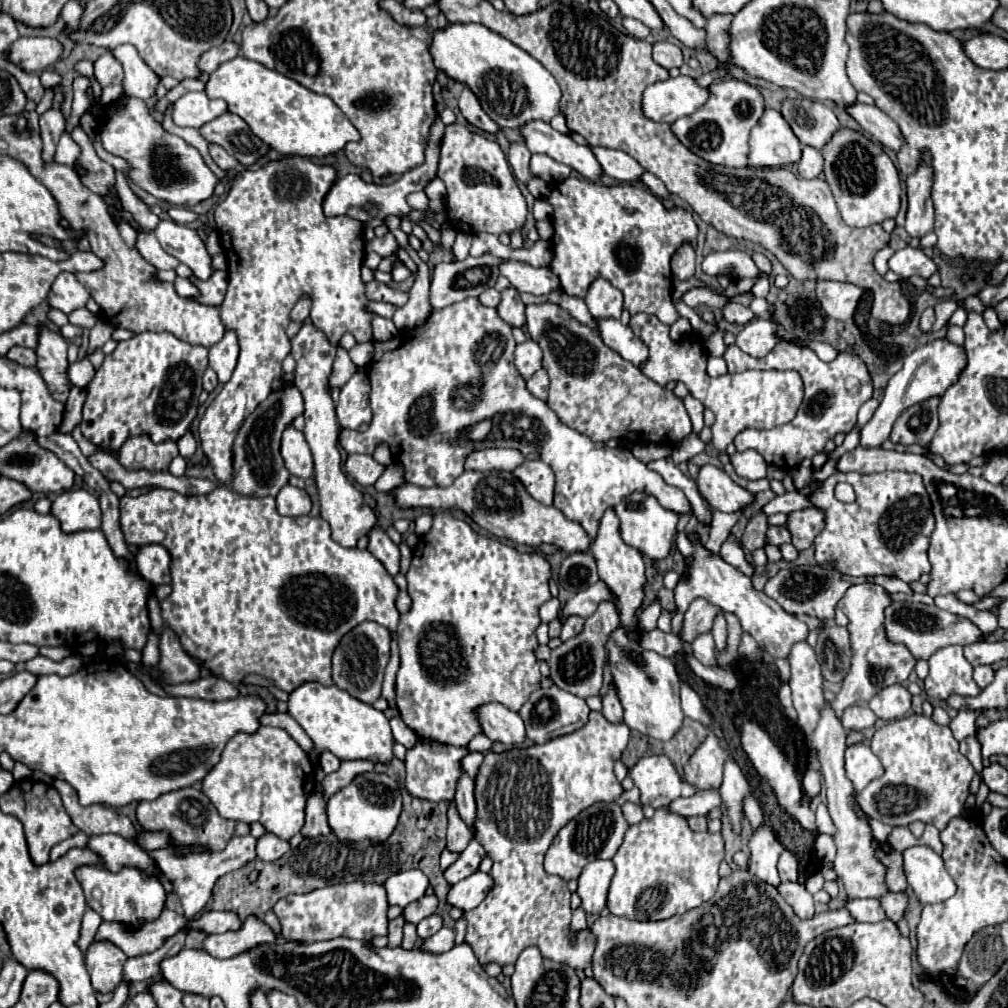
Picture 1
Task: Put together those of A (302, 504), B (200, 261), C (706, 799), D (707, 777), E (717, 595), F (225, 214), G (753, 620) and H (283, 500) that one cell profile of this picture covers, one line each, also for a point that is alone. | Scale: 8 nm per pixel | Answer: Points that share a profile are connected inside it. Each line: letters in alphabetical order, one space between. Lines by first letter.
A H
B
C
D
E G
F

